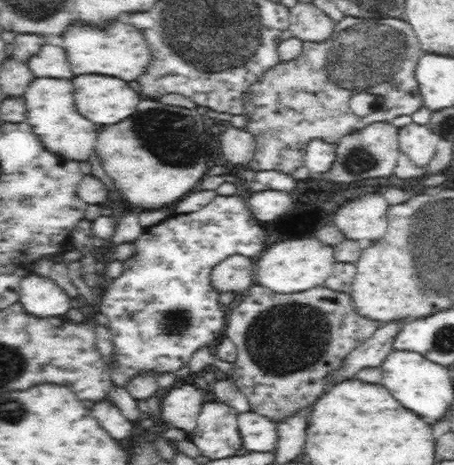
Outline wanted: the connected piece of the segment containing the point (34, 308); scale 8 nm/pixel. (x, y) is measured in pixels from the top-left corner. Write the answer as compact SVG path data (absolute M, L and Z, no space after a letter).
M36 273L22 280L16 298L24 311L36 318L65 318L71 306L68 293L60 285Z

